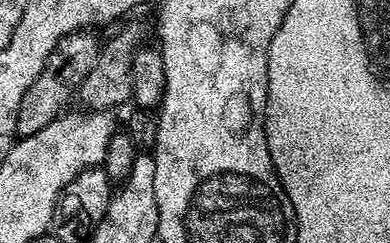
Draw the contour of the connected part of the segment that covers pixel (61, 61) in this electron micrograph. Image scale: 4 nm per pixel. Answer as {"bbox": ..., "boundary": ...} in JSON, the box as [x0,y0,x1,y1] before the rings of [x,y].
{"bbox":[16,31,101,137],"boundary":[[[88,31],[68,33],[61,41],[56,42],[38,79],[34,79],[34,83],[30,84],[30,91],[26,91],[26,95],[22,97],[16,127],[20,137],[29,137],[42,131],[42,127],[46,127],[69,108],[68,100],[79,94],[80,85],[90,75],[90,71],[94,70],[101,51],[101,42],[96,42],[91,35],[93,34]]]}

